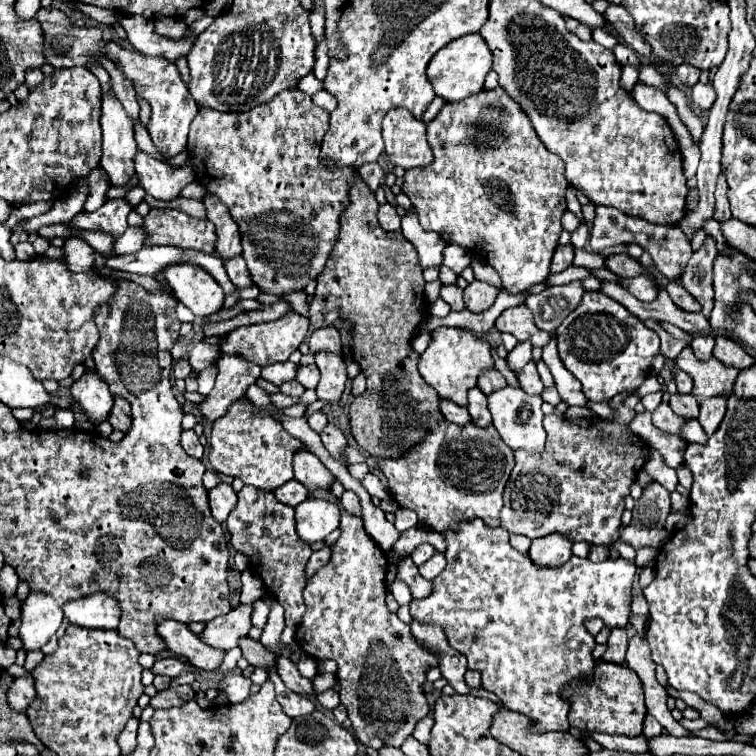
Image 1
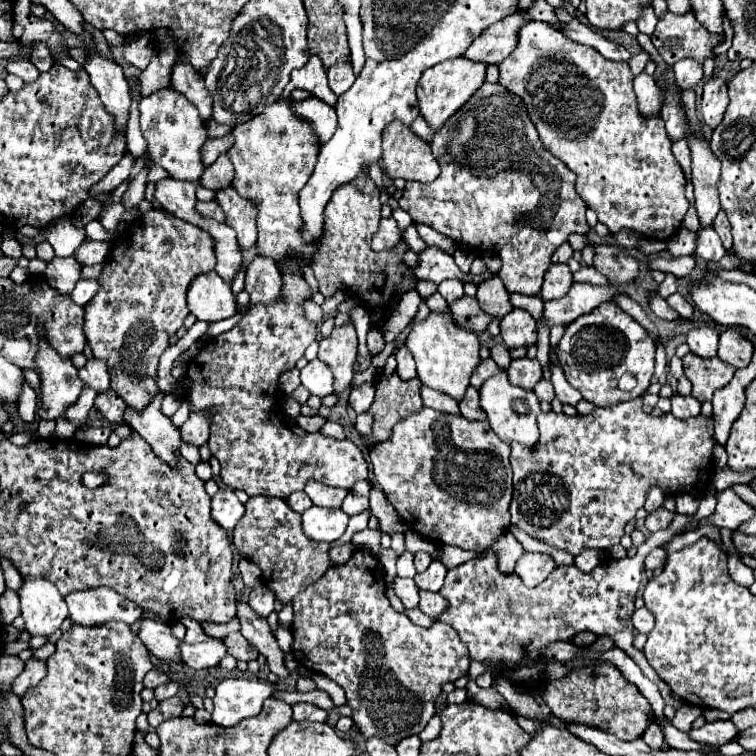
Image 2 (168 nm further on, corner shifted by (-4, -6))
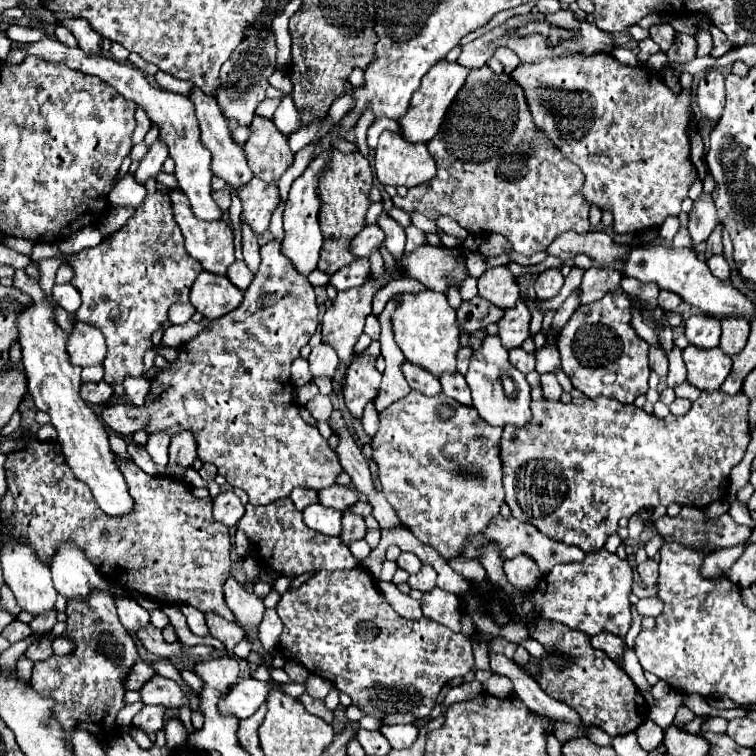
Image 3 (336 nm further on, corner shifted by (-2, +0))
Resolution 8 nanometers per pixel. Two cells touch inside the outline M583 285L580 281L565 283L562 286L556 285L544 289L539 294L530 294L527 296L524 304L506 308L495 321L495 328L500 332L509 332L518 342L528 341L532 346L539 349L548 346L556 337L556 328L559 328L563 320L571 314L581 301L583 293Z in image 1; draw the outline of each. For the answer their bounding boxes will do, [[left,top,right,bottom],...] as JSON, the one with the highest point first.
[[524,281,584,334],[494,304,556,349]]

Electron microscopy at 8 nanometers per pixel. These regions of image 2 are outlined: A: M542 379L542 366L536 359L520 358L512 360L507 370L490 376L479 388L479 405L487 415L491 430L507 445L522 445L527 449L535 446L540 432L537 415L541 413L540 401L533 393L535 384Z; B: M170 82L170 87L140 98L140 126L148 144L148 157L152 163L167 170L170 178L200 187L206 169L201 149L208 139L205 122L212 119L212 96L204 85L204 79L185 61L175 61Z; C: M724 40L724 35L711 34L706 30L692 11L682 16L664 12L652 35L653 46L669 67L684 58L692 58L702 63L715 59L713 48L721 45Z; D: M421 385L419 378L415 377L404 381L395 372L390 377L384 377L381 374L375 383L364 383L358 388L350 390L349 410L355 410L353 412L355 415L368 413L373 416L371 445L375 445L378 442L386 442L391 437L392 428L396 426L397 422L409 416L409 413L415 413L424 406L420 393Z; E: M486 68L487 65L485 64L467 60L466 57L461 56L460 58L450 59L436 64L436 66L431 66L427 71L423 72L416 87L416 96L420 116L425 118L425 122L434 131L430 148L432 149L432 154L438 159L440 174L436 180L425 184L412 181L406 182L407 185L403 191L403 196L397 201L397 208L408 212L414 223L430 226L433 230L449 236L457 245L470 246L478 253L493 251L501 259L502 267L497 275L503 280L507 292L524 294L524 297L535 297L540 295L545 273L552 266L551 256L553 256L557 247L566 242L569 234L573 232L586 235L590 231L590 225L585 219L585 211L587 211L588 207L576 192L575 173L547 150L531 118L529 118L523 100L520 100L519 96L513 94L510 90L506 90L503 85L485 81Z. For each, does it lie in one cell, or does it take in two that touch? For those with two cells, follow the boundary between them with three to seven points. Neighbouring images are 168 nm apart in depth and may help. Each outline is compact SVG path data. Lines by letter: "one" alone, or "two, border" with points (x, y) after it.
A: two, border (506, 370), (507, 379), (513, 385), (519, 385), (532, 391)
B: two, border (170, 87), (176, 89), (195, 106), (200, 119), (204, 123)
C: one
D: two, border (375, 382), (374, 398), (368, 407), (368, 412)
E: two, border (485, 81), (455, 113), (434, 131)

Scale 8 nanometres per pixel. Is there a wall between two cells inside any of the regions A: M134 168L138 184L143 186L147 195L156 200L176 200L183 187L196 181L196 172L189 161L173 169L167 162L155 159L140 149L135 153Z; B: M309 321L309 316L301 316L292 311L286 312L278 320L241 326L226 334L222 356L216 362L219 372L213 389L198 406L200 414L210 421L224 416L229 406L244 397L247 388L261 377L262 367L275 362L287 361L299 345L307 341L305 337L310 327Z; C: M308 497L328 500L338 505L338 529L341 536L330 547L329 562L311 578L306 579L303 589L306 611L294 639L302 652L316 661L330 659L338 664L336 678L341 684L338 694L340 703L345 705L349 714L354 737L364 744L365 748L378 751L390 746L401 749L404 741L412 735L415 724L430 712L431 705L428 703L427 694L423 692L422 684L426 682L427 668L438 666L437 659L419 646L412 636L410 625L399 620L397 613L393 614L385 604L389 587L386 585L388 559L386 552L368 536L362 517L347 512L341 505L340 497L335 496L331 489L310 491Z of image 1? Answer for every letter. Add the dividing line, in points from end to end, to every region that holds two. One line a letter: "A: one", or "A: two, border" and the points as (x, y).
A: one
B: two, border (222, 353), (228, 352), (243, 355), (261, 367)
C: one

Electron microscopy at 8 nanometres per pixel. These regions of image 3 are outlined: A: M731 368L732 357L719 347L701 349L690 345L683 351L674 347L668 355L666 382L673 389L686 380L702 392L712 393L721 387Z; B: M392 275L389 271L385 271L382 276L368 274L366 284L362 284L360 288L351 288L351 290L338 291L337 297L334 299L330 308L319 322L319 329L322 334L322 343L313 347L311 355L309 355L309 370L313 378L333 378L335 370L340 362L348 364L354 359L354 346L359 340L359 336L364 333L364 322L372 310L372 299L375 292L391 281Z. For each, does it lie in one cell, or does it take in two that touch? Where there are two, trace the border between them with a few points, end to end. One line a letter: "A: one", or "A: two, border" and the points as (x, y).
A: two, border (682, 351), (681, 356), (685, 366), (686, 379)
B: two, border (322, 343), (327, 343), (340, 361)

